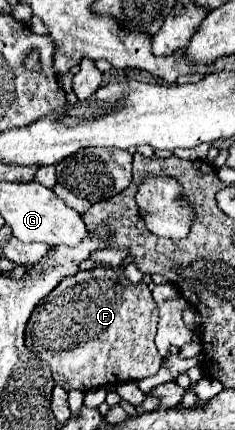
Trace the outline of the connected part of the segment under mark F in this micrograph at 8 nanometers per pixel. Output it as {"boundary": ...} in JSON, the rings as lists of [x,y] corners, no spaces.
{"boundary":[[[96,267],[90,271],[78,271],[72,277],[64,277],[64,281],[60,281],[60,285],[48,293],[48,297],[44,297],[28,319],[26,347],[48,363],[52,377],[60,387],[88,391],[156,375],[162,365],[162,357],[154,343],[156,325],[158,313],[148,285],[134,285],[110,267]]]}

